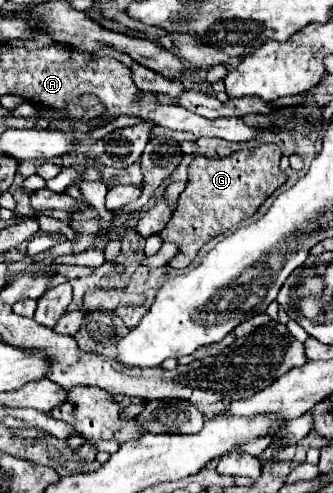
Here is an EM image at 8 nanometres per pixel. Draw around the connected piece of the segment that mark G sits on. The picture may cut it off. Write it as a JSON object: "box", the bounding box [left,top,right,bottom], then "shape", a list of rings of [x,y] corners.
{"box":[160,143,286,269],"shape":[[[262,143],[254,149],[240,149],[224,159],[212,159],[196,155],[188,167],[188,185],[178,199],[178,207],[160,231],[162,241],[172,241],[180,247],[180,253],[170,261],[172,267],[180,269],[192,263],[198,249],[240,221],[252,217],[256,209],[286,181],[286,173],[280,171],[280,147],[274,143]]]}

